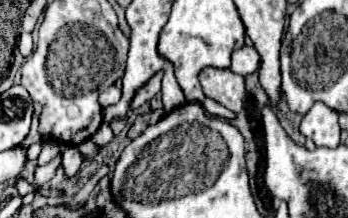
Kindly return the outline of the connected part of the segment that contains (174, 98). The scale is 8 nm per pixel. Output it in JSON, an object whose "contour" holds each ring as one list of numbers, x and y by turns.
{"contour":[[165,65,165,77,163,77,163,107,165,107,165,113,171,113,173,109,185,105,185,97,183,97,183,91,179,89,177,81,175,81,175,75,171,73,171,65]]}

